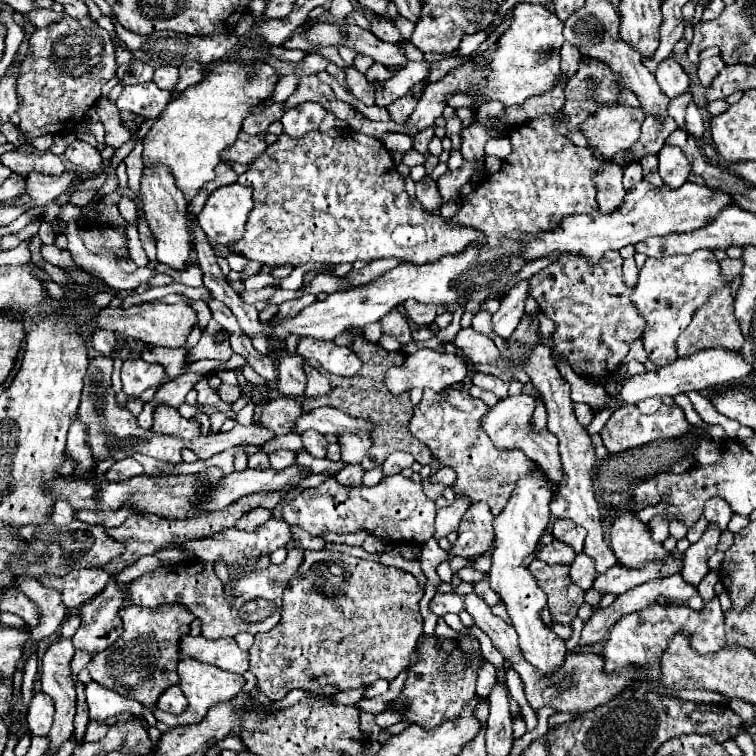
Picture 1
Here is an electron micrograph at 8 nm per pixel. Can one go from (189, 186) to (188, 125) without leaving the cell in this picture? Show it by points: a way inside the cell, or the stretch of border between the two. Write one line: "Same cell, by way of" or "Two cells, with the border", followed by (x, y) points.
Same cell, by way of (192, 156)

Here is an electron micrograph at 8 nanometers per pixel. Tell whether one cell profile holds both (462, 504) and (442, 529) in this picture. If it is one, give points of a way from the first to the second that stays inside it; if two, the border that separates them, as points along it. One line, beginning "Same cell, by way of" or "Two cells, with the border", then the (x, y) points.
Same cell, by way of (452, 516)

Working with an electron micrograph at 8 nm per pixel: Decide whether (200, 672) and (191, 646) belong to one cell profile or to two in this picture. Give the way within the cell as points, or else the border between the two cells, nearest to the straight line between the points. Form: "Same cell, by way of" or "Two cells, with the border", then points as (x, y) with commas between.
Two cells, with the border (180, 659), (188, 658), (219, 667), (230, 673), (242, 674)

